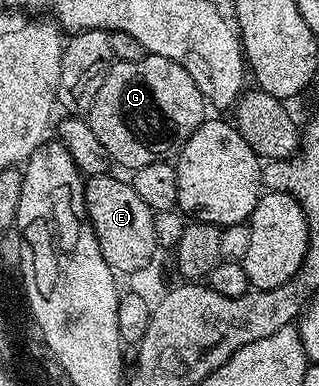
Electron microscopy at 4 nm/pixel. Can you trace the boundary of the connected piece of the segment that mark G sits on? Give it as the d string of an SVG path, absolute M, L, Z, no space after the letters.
M147 54L134 60L118 60L109 67L87 119L110 161L132 170L151 166L151 162L172 161L207 118L205 108L205 95L179 62Z

